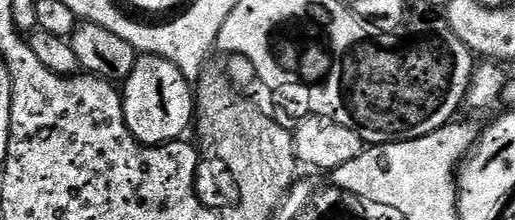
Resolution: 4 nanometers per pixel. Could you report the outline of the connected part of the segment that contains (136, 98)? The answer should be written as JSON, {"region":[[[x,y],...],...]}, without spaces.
{"region":[[[140,54],[134,70],[130,70],[122,84],[124,121],[135,140],[142,144],[169,144],[185,135],[184,131],[194,124],[193,85],[184,77],[182,70],[161,56]]]}

